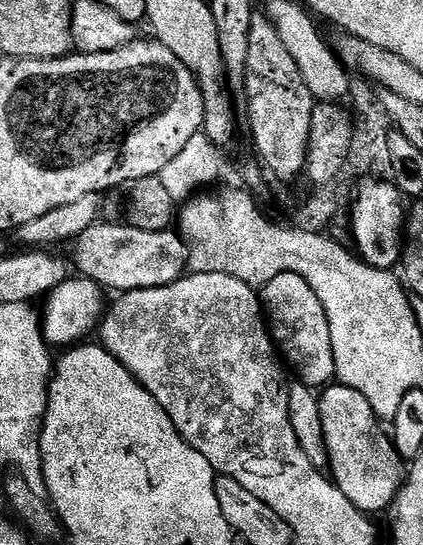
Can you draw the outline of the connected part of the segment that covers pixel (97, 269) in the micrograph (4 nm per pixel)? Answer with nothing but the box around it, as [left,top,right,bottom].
[72,223,188,291]

